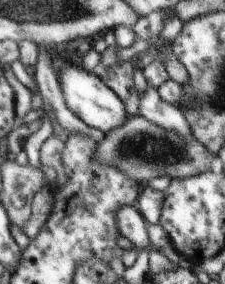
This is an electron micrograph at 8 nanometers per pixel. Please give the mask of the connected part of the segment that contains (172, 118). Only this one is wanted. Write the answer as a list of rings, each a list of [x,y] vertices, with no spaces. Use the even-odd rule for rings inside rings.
[[[148,87],[139,94],[139,115],[165,130],[177,132],[186,139],[194,139],[180,107],[161,101],[154,88]]]

